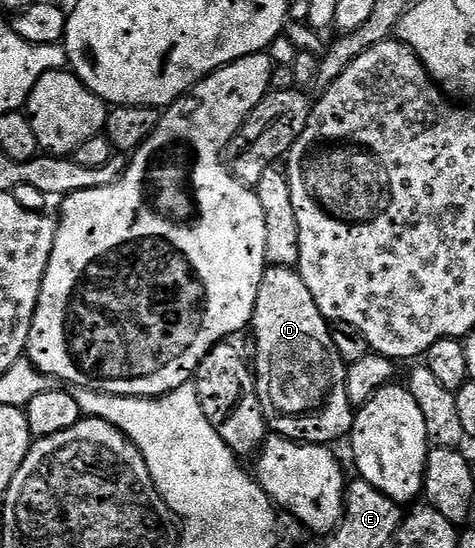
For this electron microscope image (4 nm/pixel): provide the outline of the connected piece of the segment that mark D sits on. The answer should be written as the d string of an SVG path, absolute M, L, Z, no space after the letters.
M265 268L250 334L256 340L258 399L268 428L277 437L305 445L328 445L351 434L354 407L346 391L348 365L330 339L329 324L296 269Z

